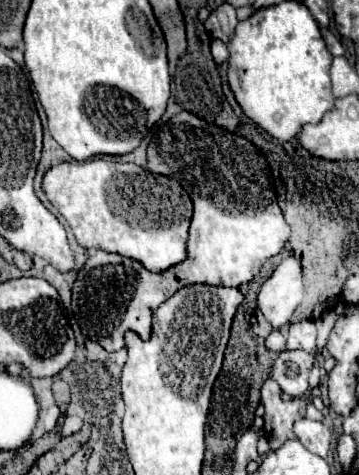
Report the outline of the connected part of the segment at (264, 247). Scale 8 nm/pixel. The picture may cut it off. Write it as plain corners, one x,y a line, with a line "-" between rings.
194,191
192,203
194,215
186,241
186,259
182,263
160,273
150,273
138,265
138,261
122,255
96,251
88,257
72,285
72,311
88,339
100,343
106,351
122,349
126,331
136,331
142,339
150,339
152,311
178,289
192,283
240,287
252,281
260,273
264,261
278,255
290,237
290,227
278,203
270,203
270,207
258,211
258,215
222,211
222,207
214,207
214,203
210,203
206,195
198,195
198,191

